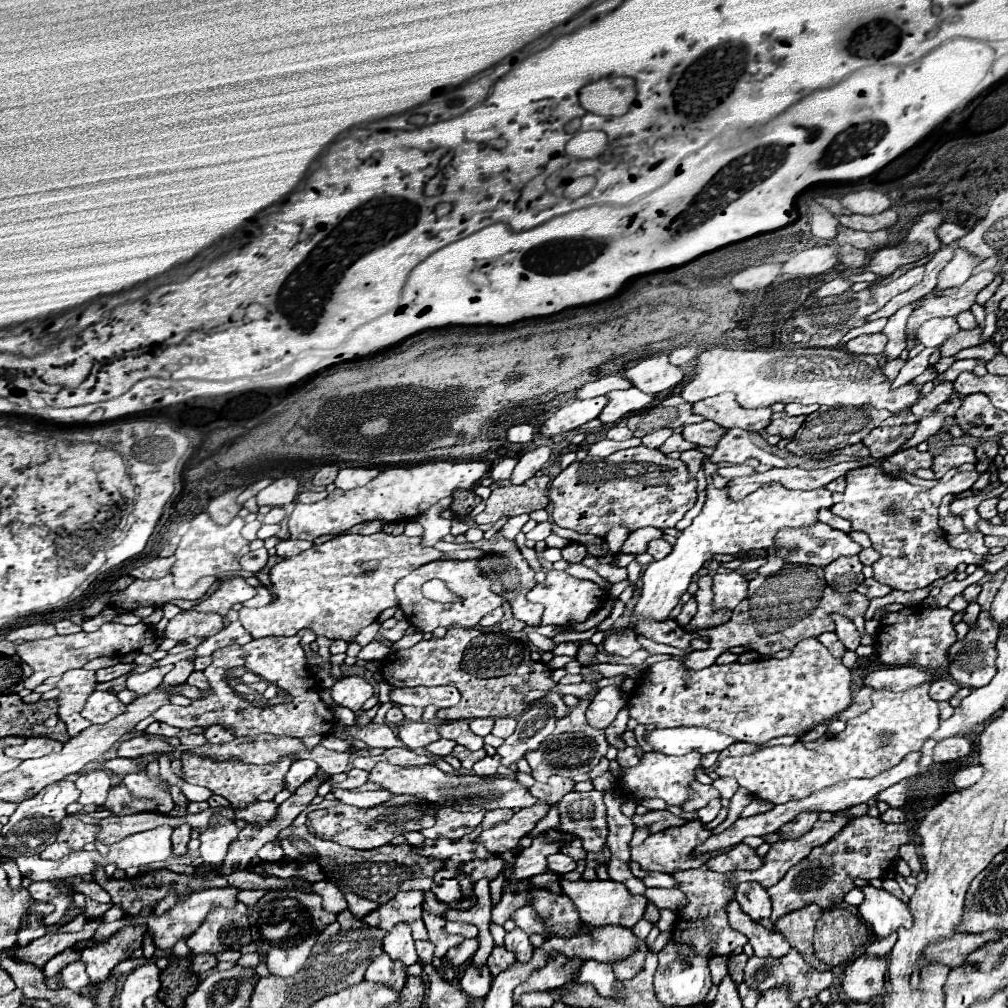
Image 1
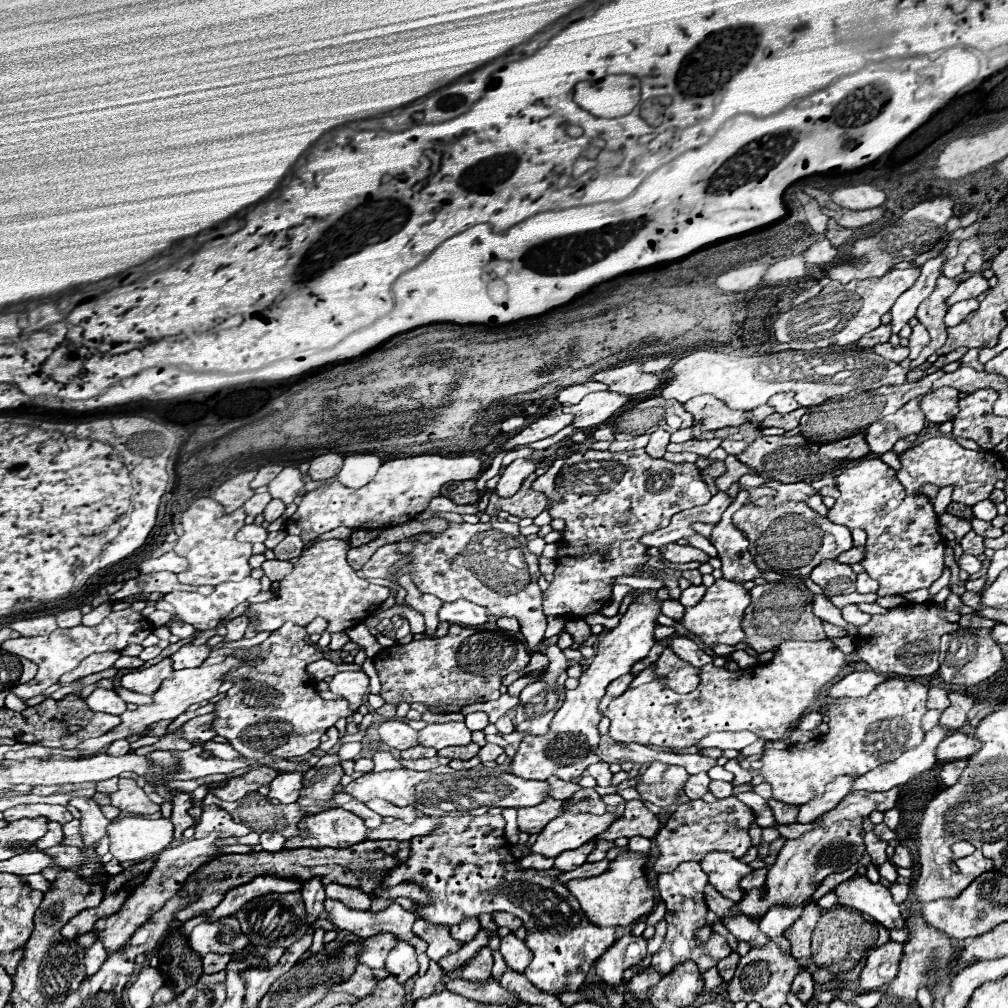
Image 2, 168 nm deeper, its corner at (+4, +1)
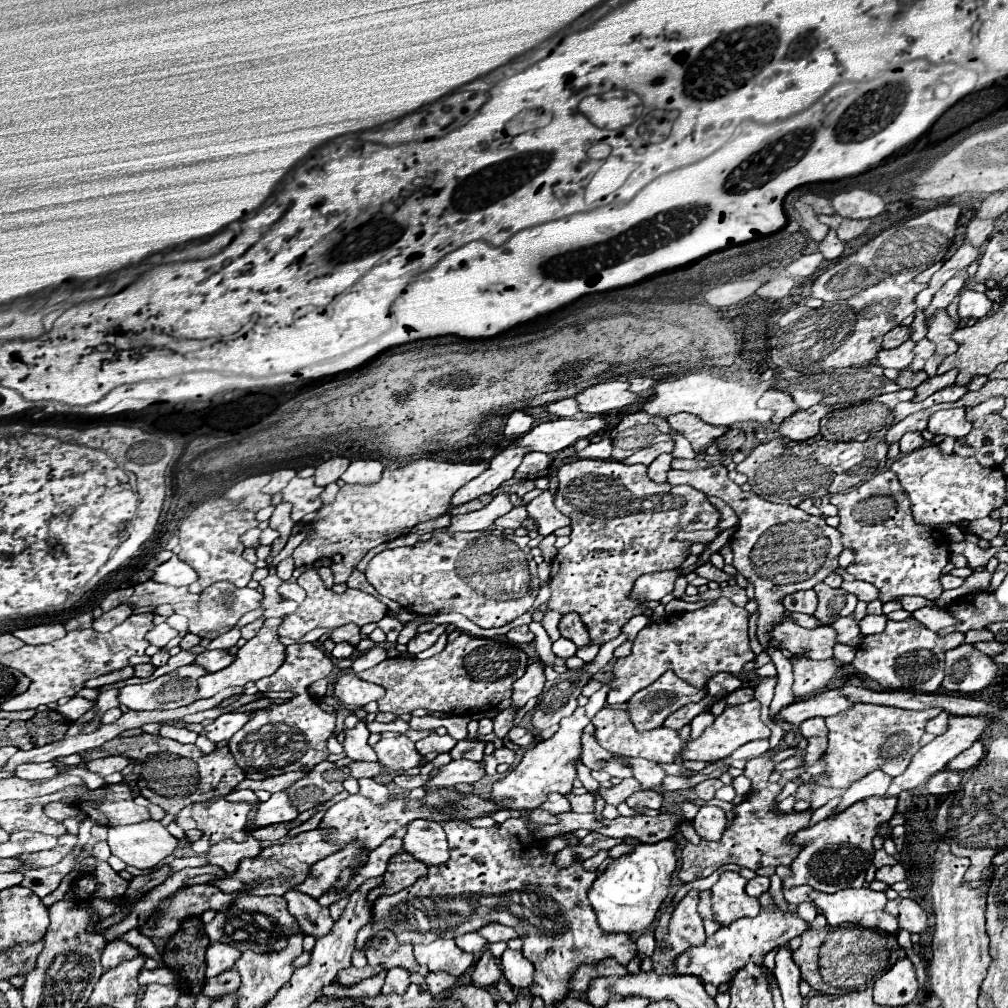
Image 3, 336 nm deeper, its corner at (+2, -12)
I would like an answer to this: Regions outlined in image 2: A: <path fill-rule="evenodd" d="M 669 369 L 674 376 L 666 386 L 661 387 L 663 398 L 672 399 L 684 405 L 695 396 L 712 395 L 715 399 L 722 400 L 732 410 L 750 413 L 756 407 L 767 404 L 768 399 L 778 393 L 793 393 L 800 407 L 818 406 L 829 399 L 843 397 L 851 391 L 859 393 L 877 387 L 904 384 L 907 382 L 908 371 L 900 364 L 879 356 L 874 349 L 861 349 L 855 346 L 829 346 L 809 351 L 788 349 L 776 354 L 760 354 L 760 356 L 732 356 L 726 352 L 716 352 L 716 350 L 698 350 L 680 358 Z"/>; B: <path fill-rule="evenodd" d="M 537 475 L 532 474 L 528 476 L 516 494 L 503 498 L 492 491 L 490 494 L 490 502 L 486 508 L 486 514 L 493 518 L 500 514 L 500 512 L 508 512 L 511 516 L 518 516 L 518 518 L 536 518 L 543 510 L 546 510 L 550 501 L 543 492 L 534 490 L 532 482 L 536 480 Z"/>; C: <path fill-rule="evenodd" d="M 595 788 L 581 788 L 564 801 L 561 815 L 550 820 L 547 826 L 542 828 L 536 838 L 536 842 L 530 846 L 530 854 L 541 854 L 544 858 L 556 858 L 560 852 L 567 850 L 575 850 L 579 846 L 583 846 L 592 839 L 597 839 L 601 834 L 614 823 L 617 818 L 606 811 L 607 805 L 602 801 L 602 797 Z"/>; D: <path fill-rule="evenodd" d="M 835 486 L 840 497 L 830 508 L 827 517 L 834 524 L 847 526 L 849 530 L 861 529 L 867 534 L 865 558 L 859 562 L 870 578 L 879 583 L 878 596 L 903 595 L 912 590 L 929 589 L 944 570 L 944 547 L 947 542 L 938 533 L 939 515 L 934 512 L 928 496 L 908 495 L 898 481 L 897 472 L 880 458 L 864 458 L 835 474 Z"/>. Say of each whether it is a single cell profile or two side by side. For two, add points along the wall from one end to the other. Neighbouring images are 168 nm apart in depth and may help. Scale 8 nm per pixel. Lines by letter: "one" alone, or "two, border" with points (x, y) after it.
A: one
B: one
C: two, border (606, 812), (598, 815), (586, 812), (564, 812), (561, 814)
D: one

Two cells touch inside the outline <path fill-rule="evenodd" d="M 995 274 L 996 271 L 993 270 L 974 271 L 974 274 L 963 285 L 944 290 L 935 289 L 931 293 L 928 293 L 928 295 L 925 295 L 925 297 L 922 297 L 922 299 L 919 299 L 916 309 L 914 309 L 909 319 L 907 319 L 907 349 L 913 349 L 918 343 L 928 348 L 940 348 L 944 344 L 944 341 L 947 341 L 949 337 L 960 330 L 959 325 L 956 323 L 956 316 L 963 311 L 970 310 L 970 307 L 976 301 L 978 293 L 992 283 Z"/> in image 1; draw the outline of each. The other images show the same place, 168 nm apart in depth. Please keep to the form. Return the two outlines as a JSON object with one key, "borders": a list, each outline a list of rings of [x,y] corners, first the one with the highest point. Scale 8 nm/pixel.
{"borders":[[[[993,270],[974,271],[963,285],[944,290],[935,289],[919,299],[916,309],[907,319],[907,349],[911,350],[919,343],[916,331],[924,322],[933,318],[956,318],[963,311],[970,310],[978,293],[992,283],[995,274]]],[[[954,317],[929,319],[916,331],[918,342],[928,348],[940,348],[944,341],[960,330],[956,321]]]]}

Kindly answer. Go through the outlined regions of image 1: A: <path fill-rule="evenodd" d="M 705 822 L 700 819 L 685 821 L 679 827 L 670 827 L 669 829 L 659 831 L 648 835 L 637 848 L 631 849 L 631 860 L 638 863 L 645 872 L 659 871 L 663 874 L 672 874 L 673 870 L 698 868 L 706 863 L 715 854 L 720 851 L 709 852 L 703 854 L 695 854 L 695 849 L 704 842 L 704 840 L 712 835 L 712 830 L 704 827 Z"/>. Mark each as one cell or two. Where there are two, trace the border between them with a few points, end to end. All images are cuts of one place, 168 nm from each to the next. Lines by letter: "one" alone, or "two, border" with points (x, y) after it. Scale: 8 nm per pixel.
A: one

